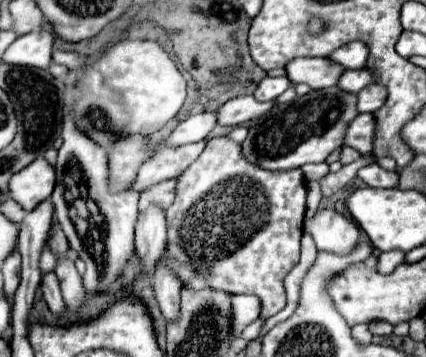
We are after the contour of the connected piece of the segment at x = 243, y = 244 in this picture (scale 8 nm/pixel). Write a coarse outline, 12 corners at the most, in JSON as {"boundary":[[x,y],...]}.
{"boundary":[[211,138],[177,182],[165,262],[189,290],[285,308],[305,180]]}

